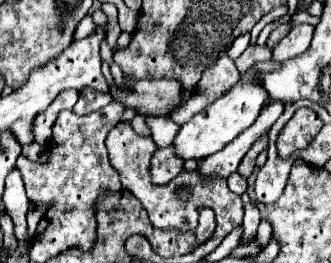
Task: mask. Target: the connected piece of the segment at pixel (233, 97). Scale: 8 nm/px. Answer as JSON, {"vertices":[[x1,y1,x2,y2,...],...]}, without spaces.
{"vertices":[[273,58,267,62,253,64,227,94,223,94,217,102,213,102,209,108,205,108,197,116,193,116,187,124,183,124,177,138,175,138,177,156,181,156,183,160,187,160,187,158,199,158,201,160,201,158,221,150,235,136,239,136,243,130,247,130,257,120,257,116,261,114,261,108,269,100,269,92,265,90,265,86,261,84,261,80,257,76,265,74,265,72,279,70,279,68,281,68,281,62,277,62]]}

